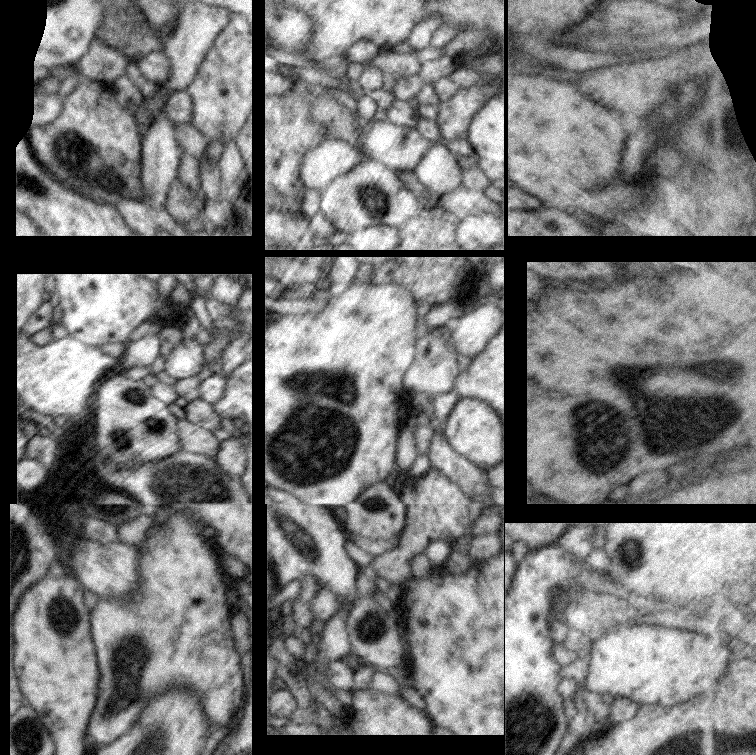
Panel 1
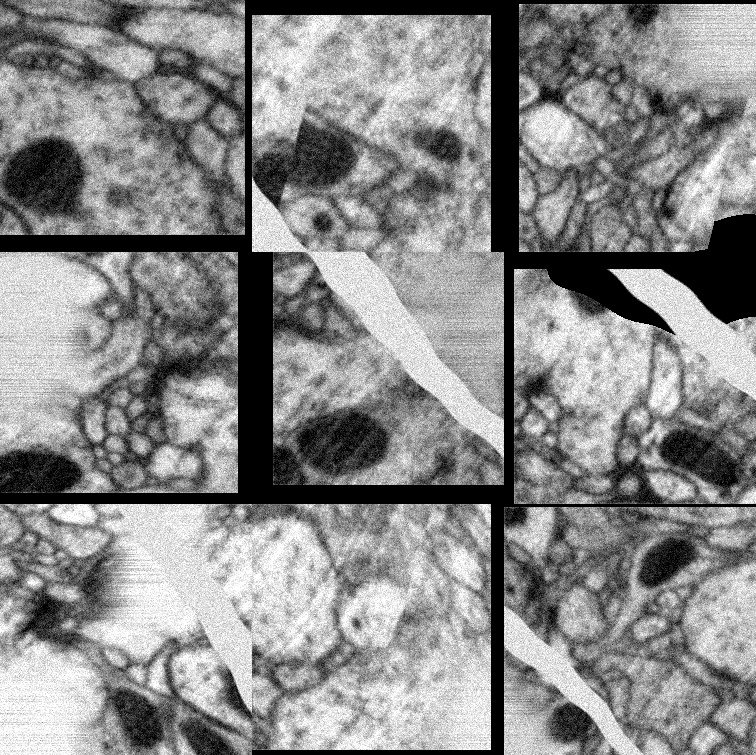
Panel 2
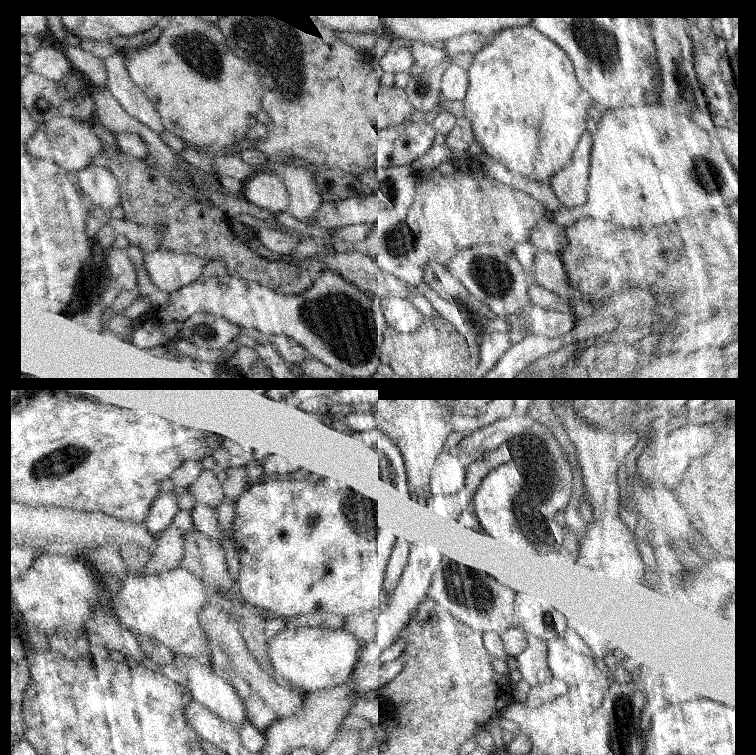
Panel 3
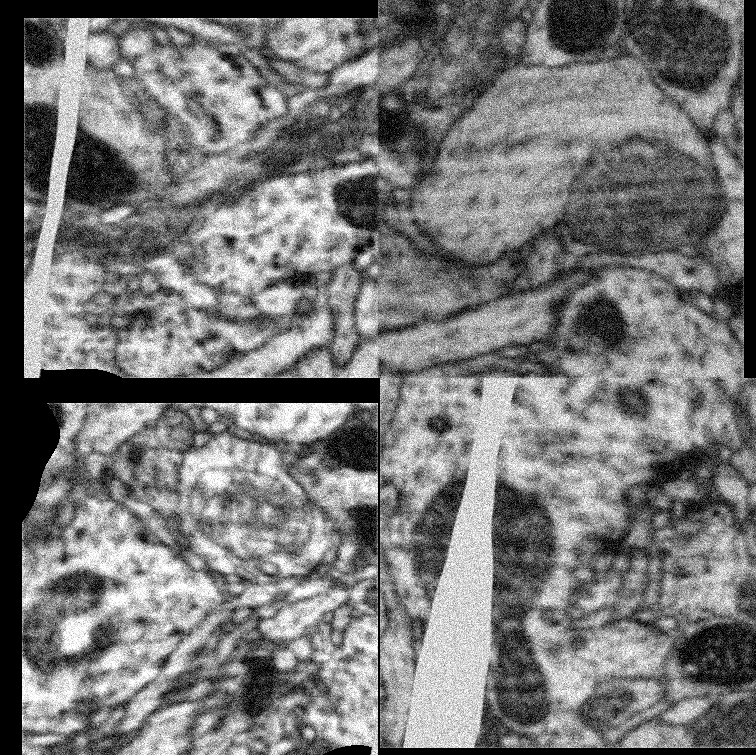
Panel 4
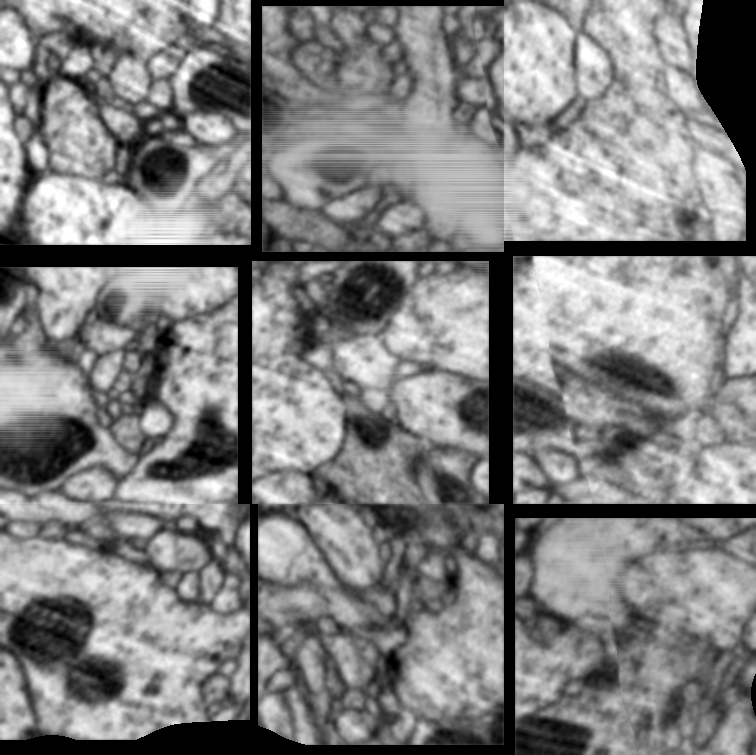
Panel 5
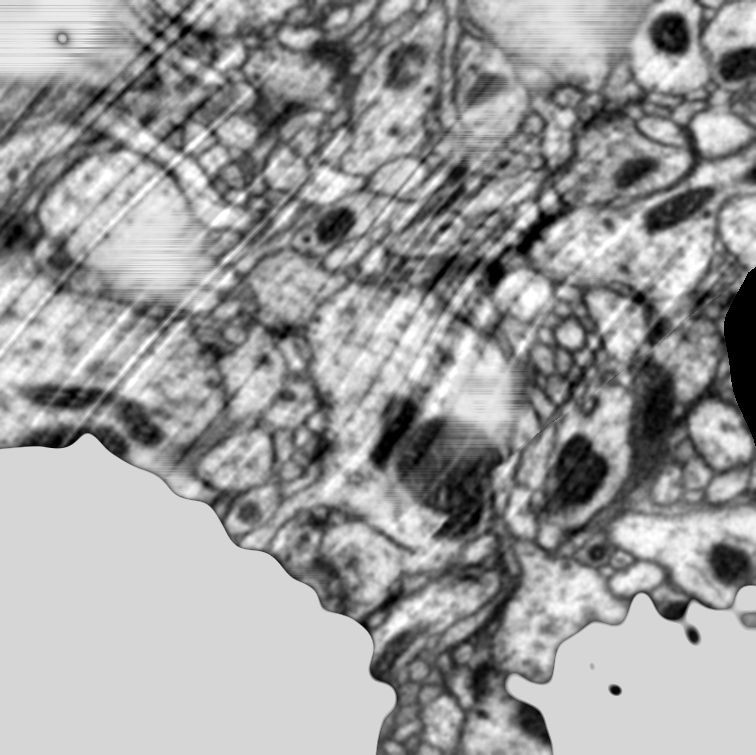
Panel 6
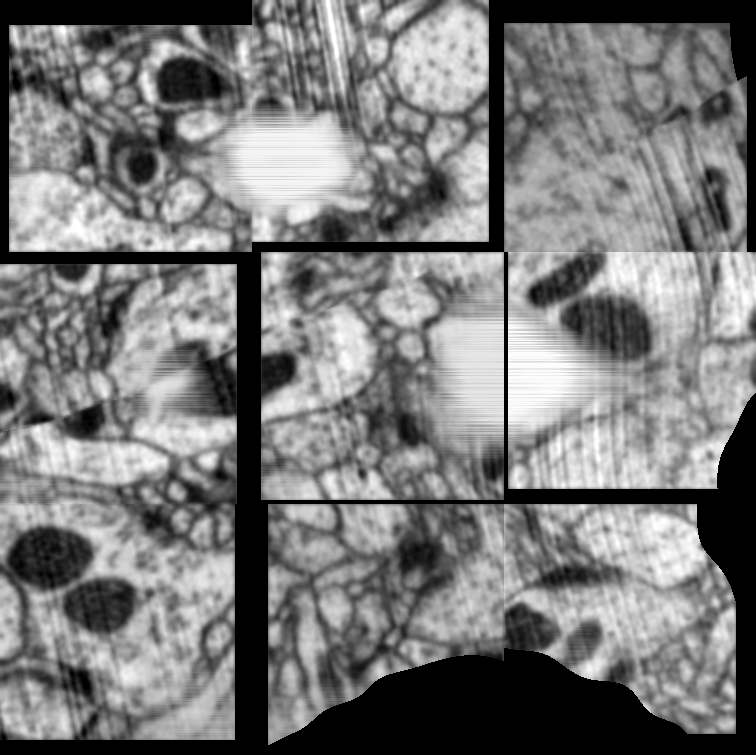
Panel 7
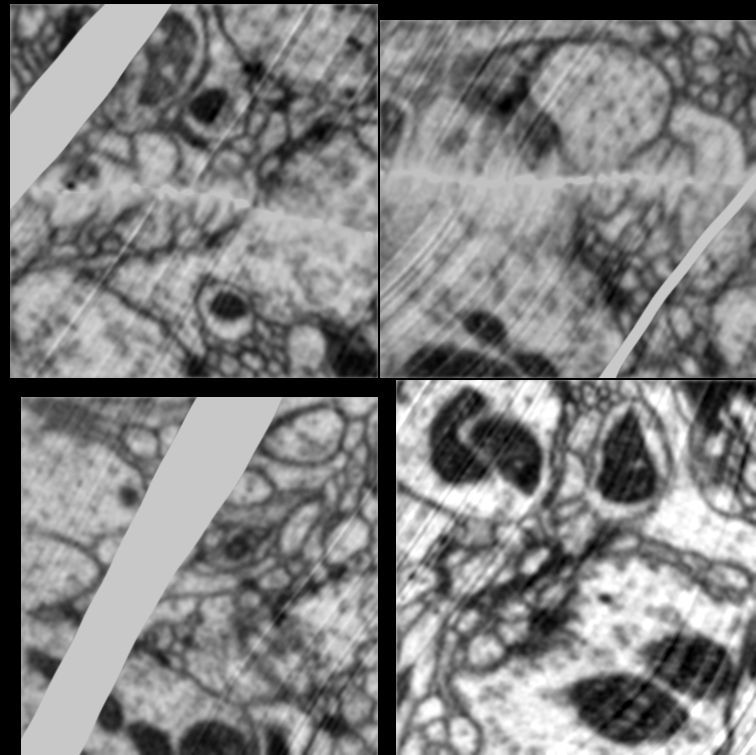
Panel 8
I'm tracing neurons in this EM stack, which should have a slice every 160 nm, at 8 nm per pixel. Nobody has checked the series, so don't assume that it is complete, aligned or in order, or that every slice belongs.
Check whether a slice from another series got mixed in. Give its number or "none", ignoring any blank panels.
4

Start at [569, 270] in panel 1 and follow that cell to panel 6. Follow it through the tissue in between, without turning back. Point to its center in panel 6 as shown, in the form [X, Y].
[194, 299]

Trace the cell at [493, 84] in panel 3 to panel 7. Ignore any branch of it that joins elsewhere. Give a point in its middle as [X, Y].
[441, 63]

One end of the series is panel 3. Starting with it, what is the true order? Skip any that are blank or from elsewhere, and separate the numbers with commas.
3, 2, 5, 7, 8, 6, 1

